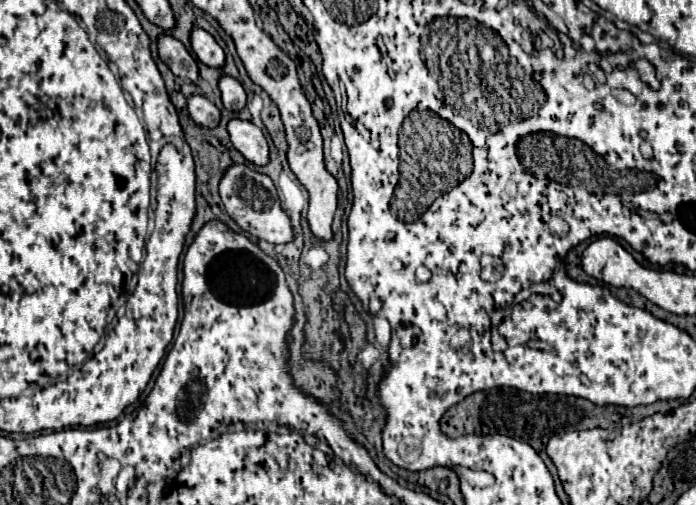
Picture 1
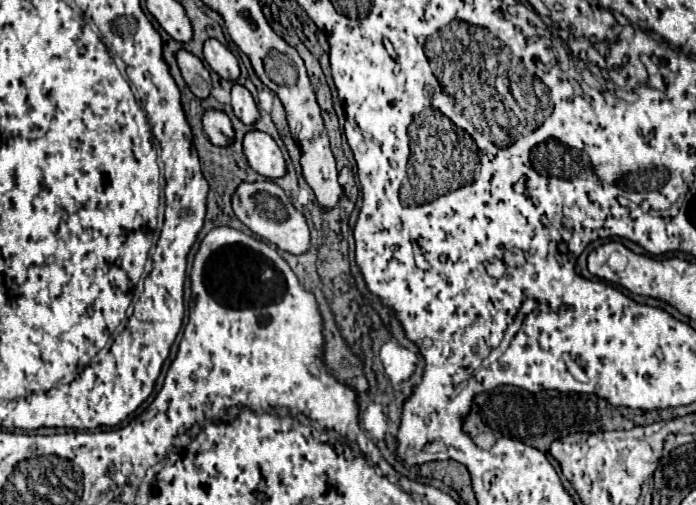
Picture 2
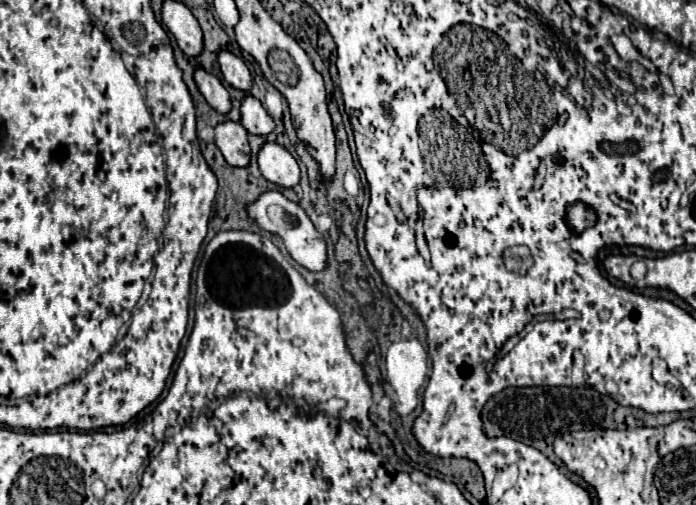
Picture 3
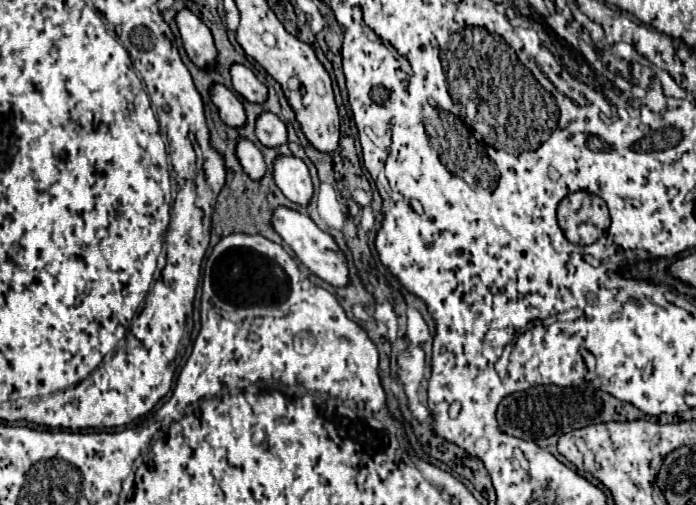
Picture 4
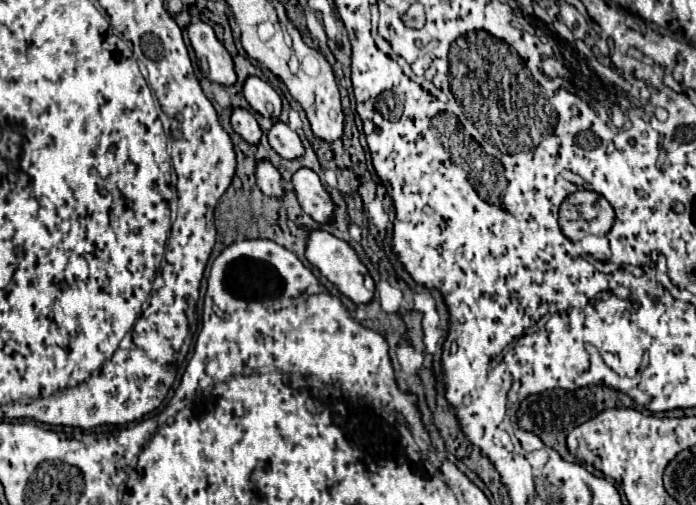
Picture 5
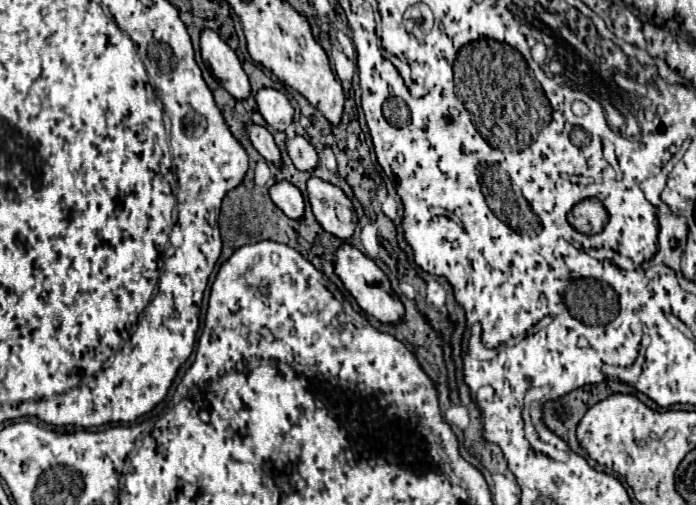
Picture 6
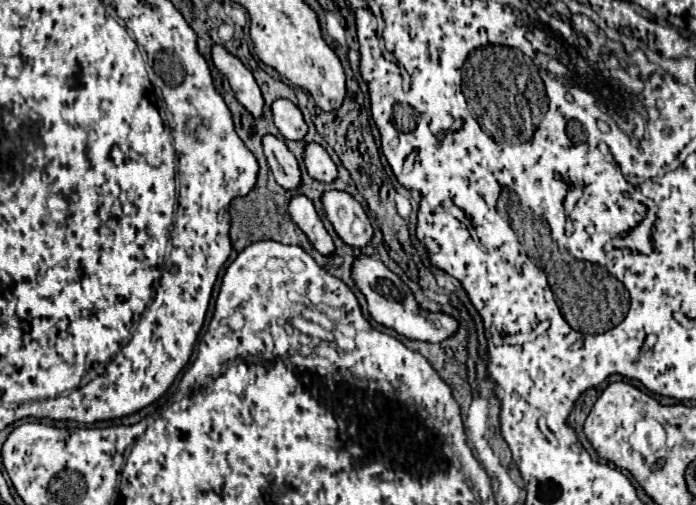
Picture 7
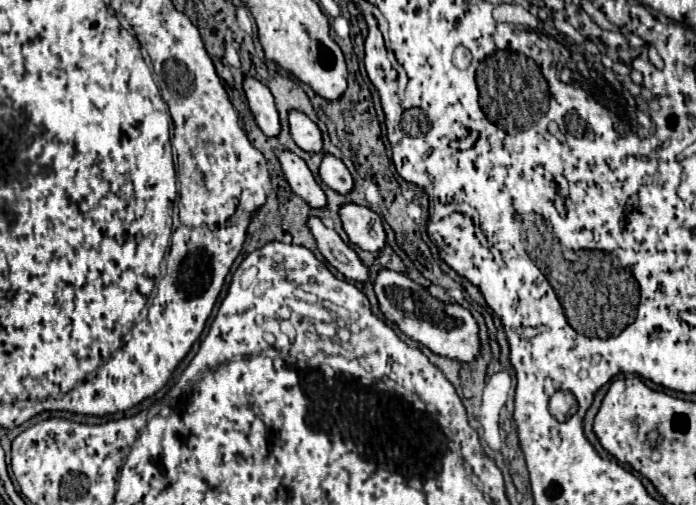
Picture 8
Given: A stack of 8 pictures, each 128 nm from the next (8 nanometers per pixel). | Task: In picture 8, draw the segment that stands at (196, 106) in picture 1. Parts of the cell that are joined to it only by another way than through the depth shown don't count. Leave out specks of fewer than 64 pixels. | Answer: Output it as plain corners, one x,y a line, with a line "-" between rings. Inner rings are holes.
310,218
308,226
328,264
332,264
348,280
354,280
360,284
370,280
370,268
358,258
358,254
348,244
344,244
344,240
336,234
336,230
326,228
320,218

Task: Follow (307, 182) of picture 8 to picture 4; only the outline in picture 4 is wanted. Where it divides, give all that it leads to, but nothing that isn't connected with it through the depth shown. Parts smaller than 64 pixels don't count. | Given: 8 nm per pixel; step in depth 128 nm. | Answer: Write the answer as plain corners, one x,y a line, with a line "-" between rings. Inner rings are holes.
216,84
212,88
212,100
220,110
220,118
232,126
232,128
242,128
246,124
246,112
242,102
224,86

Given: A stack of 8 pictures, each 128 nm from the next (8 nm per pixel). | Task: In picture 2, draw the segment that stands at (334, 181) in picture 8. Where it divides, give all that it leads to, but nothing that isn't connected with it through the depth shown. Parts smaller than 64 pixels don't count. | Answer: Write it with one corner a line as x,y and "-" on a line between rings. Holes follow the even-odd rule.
234,84
232,88
232,108
236,118
240,118
244,124
254,124
260,118
260,112
252,94
240,84

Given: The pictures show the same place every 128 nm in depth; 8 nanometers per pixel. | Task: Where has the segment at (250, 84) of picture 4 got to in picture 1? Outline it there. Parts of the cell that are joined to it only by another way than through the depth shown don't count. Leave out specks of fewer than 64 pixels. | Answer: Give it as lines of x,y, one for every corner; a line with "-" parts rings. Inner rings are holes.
196,30
196,32
192,32
190,40
192,40
192,50
196,52
196,56
202,64
206,64
210,68
222,68
224,66
226,54
218,46
218,42
214,40
212,34
208,34
206,30

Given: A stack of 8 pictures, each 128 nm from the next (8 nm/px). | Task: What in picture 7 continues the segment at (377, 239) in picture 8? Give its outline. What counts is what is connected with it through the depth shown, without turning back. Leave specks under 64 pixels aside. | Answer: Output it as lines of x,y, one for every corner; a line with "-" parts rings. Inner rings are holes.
340,190
324,192
322,204
336,234
346,244
364,248
372,242
374,228
370,224
370,218
366,210
348,192
340,192

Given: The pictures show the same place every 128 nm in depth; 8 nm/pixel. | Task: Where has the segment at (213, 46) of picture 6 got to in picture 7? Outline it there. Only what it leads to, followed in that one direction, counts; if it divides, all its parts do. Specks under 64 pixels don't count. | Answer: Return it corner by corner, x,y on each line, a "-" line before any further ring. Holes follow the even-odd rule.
222,46
212,48
212,60
214,60
216,68
230,80
230,86
232,86
238,102
254,118
262,118
262,114
264,114
264,98
262,98
260,86
256,84
252,72
236,56
226,52
226,48
222,48

